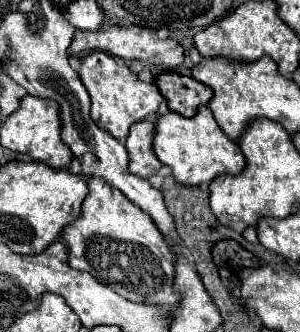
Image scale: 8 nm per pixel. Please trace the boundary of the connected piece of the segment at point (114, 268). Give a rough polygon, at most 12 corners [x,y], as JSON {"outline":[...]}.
{"outline":[[99,177],[63,229],[69,265],[175,309],[173,251]]}

